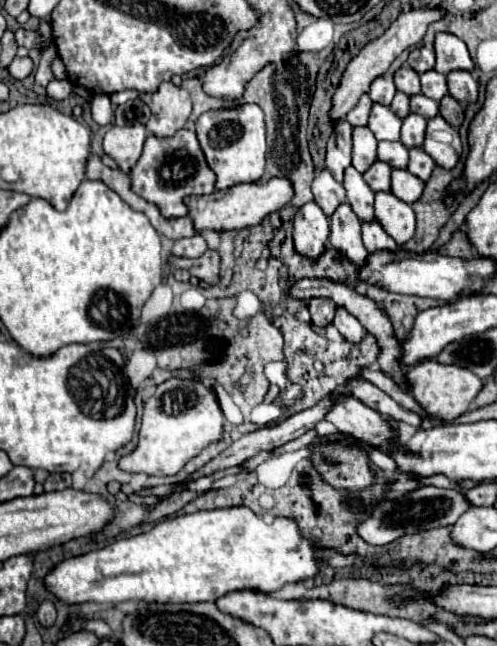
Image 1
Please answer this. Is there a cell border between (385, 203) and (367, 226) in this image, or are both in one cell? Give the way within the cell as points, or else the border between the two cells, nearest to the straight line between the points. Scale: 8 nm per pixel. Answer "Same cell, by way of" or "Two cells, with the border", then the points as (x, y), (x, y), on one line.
Two cells, with the border (375, 218), (380, 222), (380, 225), (383, 225), (384, 231), (390, 237), (393, 237), (400, 247)

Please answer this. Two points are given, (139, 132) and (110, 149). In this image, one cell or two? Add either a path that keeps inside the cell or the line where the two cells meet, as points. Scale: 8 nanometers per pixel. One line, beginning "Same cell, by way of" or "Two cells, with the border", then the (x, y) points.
Same cell, by way of (124, 141)

